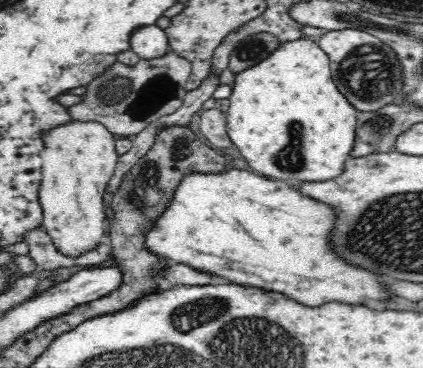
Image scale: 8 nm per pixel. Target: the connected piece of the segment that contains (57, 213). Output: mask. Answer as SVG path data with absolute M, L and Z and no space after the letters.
M72 120L68 124L54 126L50 132L42 134L44 150L40 152L40 164L42 164L42 186L40 186L40 204L44 210L44 228L52 236L54 246L58 252L62 252L68 258L76 258L84 252L94 250L98 244L108 242L106 230L108 230L108 216L110 208L104 204L102 196L106 194L106 186L110 178L114 176L116 164L120 154L116 152L116 136L108 132L106 126L100 122L82 122Z

